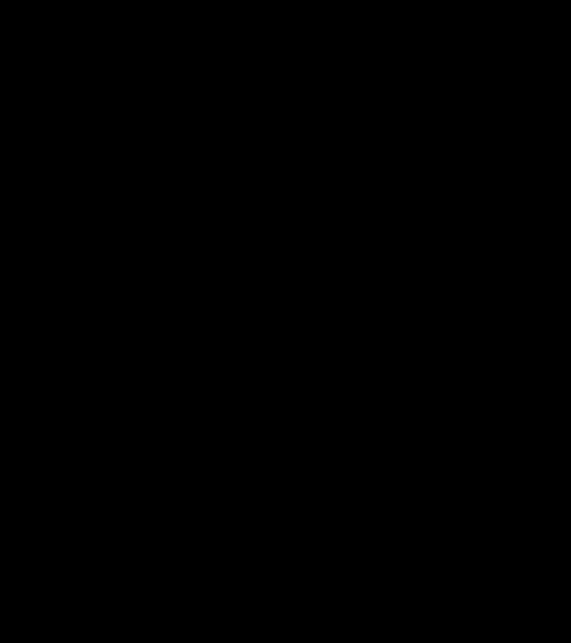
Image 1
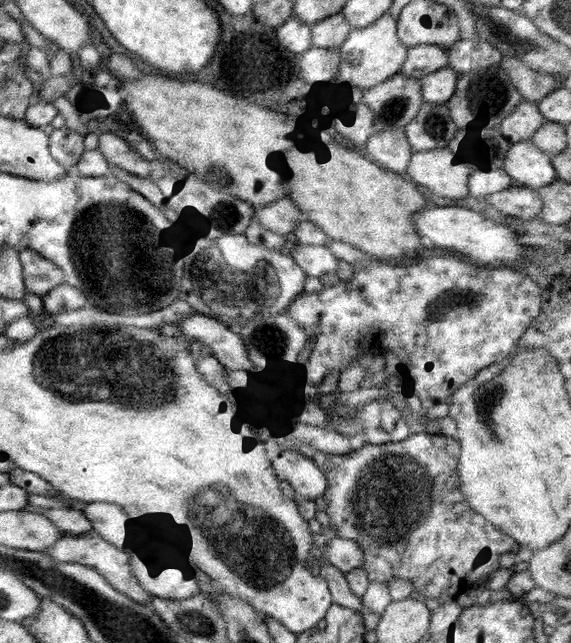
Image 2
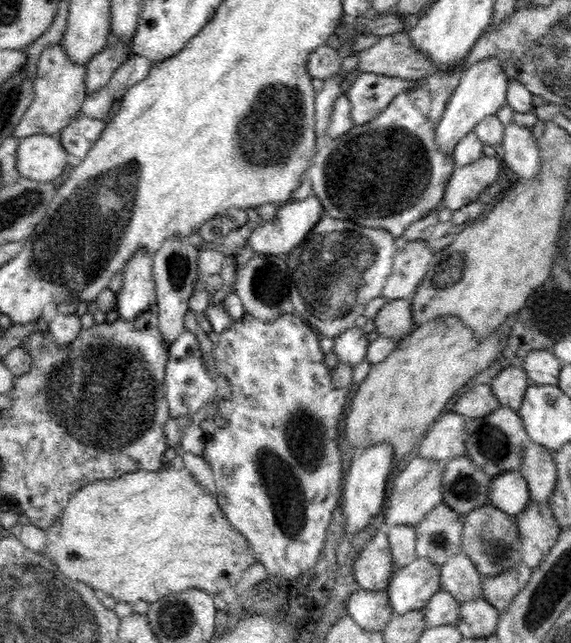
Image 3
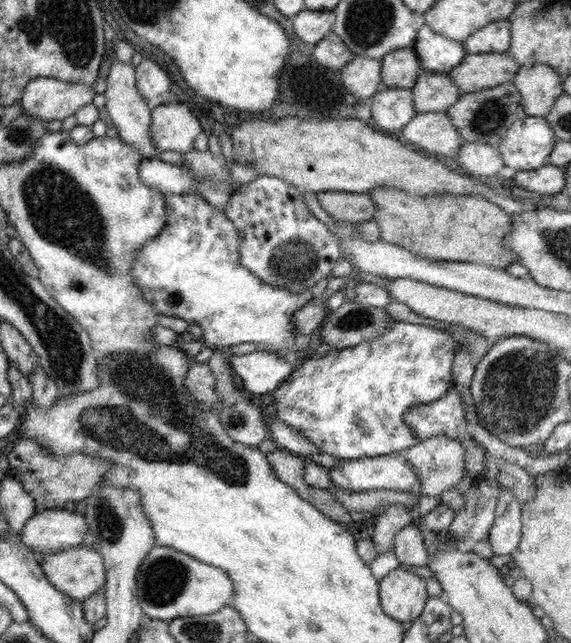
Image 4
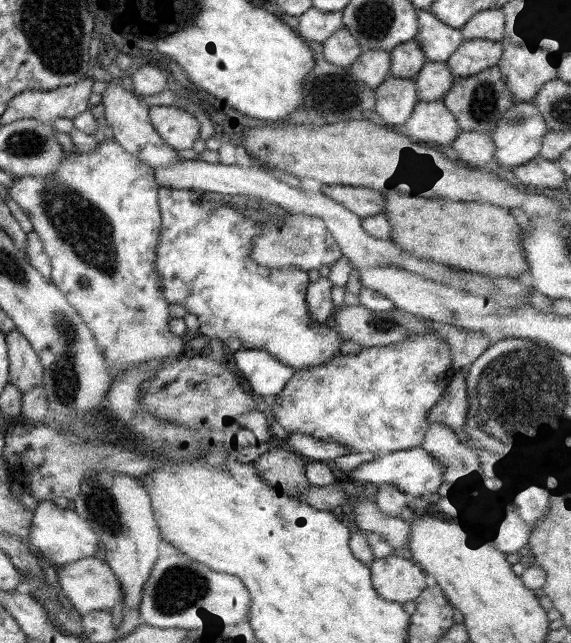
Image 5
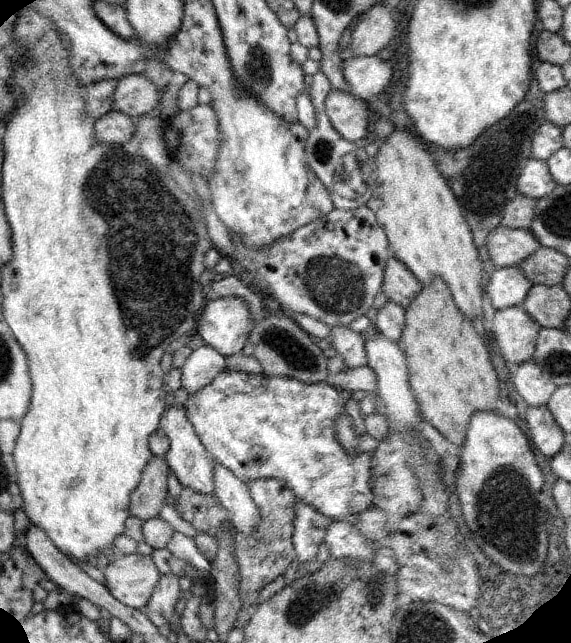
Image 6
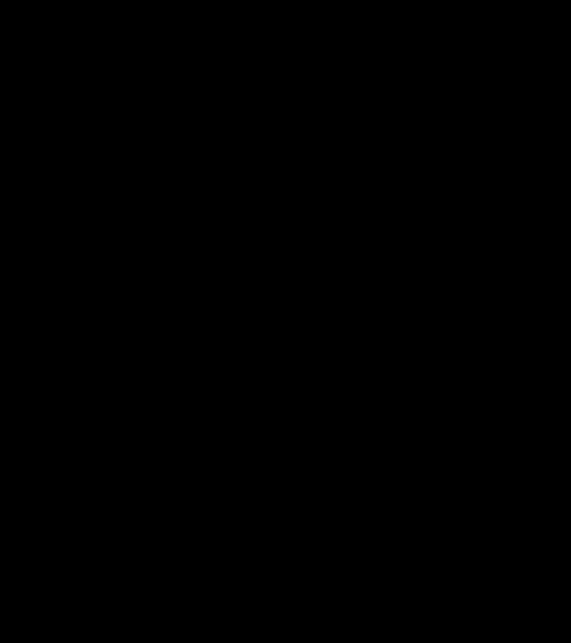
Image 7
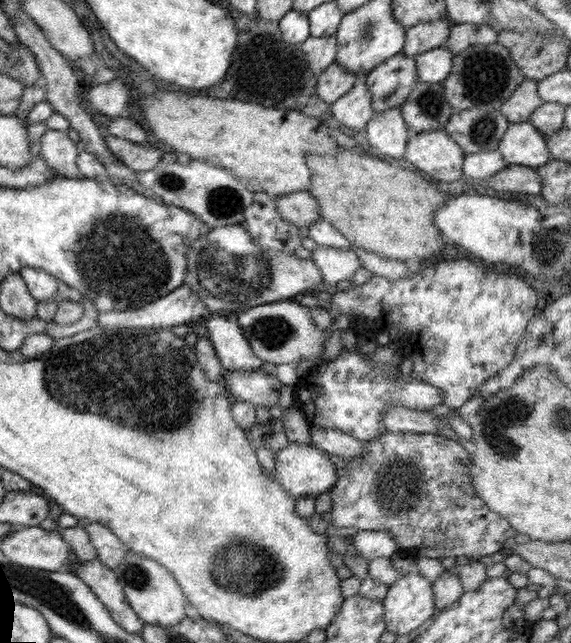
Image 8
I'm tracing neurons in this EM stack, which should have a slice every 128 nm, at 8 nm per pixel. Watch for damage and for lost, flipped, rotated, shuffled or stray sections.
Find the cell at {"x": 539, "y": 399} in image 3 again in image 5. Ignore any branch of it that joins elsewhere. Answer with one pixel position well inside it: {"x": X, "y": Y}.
{"x": 381, "y": 19}

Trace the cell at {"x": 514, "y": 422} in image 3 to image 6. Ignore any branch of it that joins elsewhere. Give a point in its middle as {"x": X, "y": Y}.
{"x": 545, "y": 266}

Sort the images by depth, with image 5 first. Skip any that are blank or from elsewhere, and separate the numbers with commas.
5, 4, 6, 8, 2, 3

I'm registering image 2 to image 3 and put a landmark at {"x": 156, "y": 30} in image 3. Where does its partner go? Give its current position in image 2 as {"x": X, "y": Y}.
{"x": 0, "y": 473}

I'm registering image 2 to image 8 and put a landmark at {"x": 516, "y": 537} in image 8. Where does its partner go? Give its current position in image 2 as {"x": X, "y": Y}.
{"x": 512, "y": 551}

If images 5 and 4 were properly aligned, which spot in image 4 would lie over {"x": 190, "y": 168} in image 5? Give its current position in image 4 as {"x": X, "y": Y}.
{"x": 198, "y": 174}

